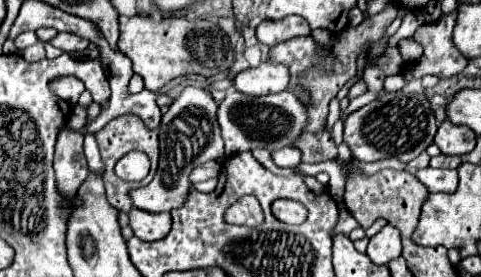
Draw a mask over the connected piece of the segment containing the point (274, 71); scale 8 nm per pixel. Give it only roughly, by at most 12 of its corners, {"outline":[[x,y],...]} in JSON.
{"outline":[[263,61],[235,77],[235,89],[269,95],[289,87],[289,67]]}

